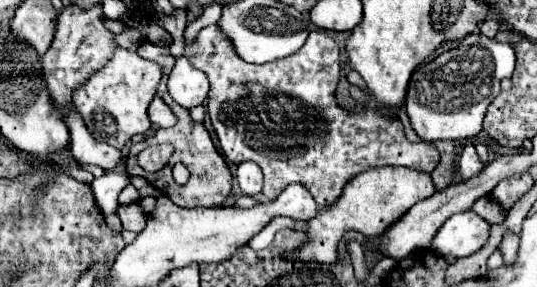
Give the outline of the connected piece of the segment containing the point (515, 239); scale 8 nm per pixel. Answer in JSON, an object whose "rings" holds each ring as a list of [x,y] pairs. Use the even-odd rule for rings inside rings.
{"rings":[[[505,231],[503,241],[499,245],[499,249],[503,253],[503,263],[517,261],[517,245],[519,245],[519,235],[513,231]]]}

